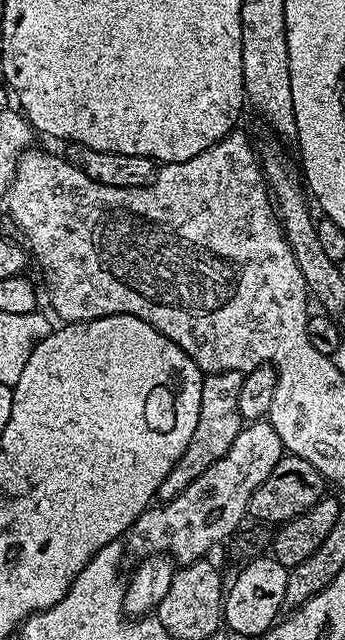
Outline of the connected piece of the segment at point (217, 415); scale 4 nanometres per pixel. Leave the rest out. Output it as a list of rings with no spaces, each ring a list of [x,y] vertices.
[[[212,371],[204,374],[201,385],[201,413],[197,417],[197,429],[193,429],[189,449],[181,453],[177,465],[169,469],[169,477],[161,481],[157,496],[160,504],[169,502],[189,485],[193,485],[193,481],[197,481],[197,477],[201,477],[201,473],[205,473],[205,469],[209,469],[209,465],[216,463],[229,451],[229,445],[233,445],[237,433],[245,426],[245,420],[237,409],[237,393],[241,393],[243,377],[242,371]]]

